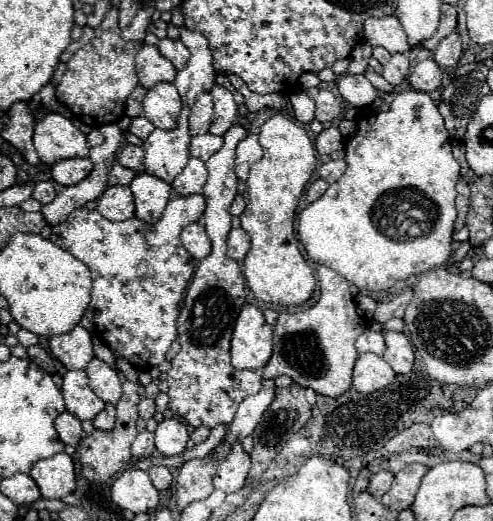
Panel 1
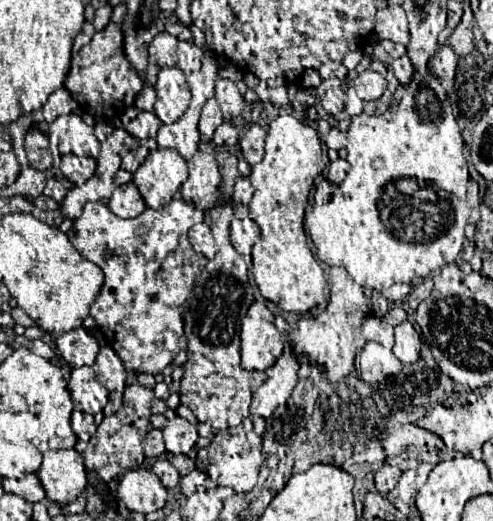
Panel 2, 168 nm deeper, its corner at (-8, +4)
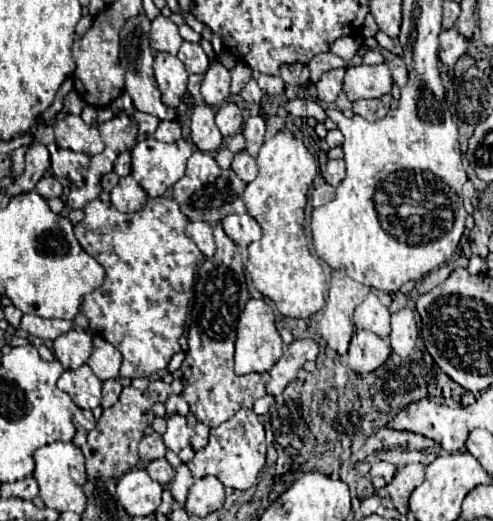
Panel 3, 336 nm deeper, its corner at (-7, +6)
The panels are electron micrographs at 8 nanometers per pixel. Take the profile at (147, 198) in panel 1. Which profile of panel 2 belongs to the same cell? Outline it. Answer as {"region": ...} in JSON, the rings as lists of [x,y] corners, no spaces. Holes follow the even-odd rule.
{"region":[[[171,148],[151,150],[133,174],[133,184],[149,208],[165,206],[187,180],[187,164]]]}

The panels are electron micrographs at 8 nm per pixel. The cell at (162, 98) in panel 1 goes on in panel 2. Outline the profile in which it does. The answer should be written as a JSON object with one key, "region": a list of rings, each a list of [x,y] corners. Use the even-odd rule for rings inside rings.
{"region":[[[177,66],[159,70],[155,92],[157,92],[157,100],[153,108],[163,124],[175,122],[187,110],[191,100],[185,74]]]}

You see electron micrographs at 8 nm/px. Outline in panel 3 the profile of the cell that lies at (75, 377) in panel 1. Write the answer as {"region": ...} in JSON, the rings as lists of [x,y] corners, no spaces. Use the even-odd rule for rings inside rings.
{"region":[[[88,364],[76,370],[66,370],[58,380],[58,388],[64,390],[78,408],[94,410],[96,406],[100,406],[102,382],[94,376]]]}

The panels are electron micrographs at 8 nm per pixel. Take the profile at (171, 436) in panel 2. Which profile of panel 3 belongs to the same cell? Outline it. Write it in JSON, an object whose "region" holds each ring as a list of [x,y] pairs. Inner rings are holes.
{"region":[[[174,414],[168,418],[168,430],[164,432],[164,444],[174,450],[180,452],[182,448],[186,448],[190,444],[190,438],[194,436],[194,428],[188,426],[186,418],[180,414]]]}

